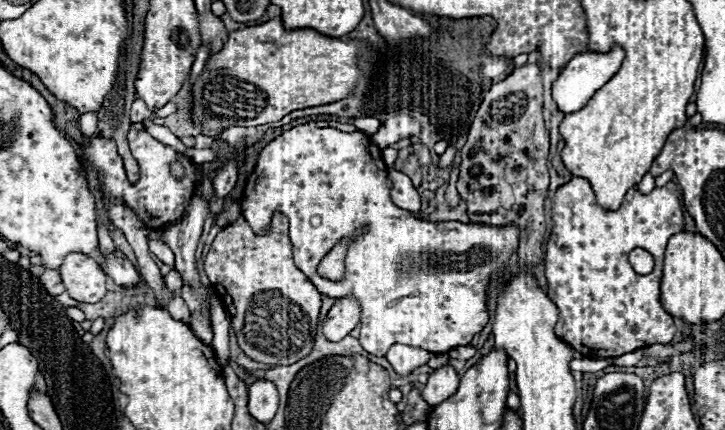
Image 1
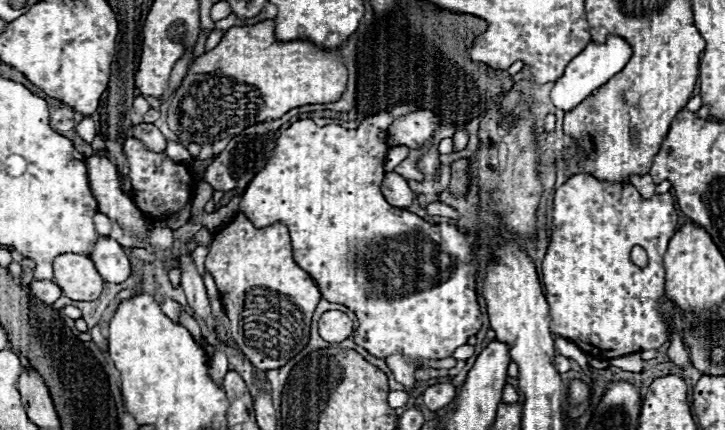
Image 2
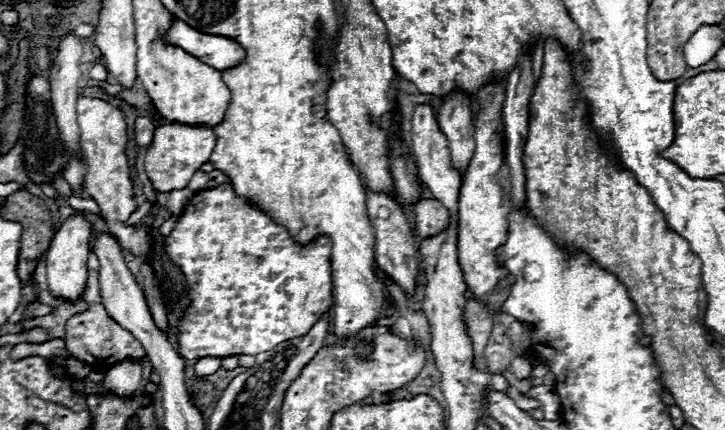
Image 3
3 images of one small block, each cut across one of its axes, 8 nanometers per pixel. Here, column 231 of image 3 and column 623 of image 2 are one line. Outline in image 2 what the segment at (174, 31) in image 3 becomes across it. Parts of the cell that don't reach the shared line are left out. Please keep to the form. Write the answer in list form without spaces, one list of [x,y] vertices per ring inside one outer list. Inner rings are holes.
[[[606,36],[606,42],[602,42],[602,44],[590,42],[576,58],[570,60],[570,64],[564,70],[564,76],[554,84],[554,88],[552,88],[554,106],[564,112],[572,110],[586,96],[590,96],[596,88],[600,88],[614,74],[618,74],[628,64],[630,56],[632,56],[632,46],[628,42],[624,42],[624,38],[620,38],[620,36]]]

